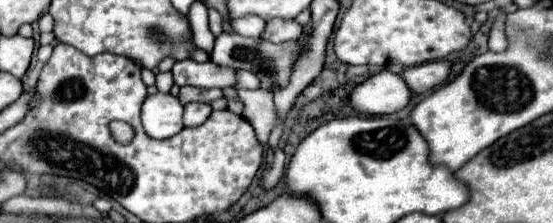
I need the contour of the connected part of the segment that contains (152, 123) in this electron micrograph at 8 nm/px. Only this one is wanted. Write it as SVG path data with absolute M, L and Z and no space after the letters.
M171 93L147 95L141 109L141 119L147 135L153 139L169 139L179 133L183 125L183 105Z

